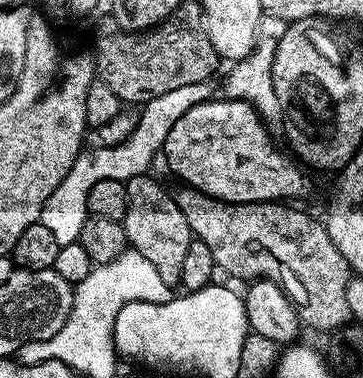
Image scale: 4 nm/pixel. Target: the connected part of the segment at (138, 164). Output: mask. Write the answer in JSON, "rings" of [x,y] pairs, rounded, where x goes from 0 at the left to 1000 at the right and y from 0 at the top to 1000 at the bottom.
{"rings":[[[581,212],[510,225],[479,241],[466,241],[438,257],[402,270],[394,304],[380,310],[375,331],[344,378],[314,381],[309,389],[289,384],[289,392],[248,389],[248,376],[231,373],[201,399],[190,439],[179,458],[160,474],[149,492],[149,511],[129,526],[116,579],[138,593],[146,630],[165,651],[201,646],[212,632],[220,593],[234,574],[231,563],[253,556],[251,524],[256,500],[278,489],[278,479],[300,468],[331,471],[333,476],[364,476],[397,466],[424,415],[435,413],[455,373],[457,349],[468,344],[490,312],[510,296],[540,291],[559,270],[579,270],[587,251]]]}

